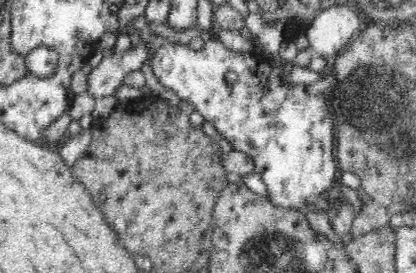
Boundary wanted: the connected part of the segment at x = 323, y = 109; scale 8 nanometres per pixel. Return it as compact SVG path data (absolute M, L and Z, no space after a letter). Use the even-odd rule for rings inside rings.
M208 38L205 40L205 45L200 50L193 50L188 45L183 45L181 43L172 43L166 42L161 47L159 47L153 58L151 59L150 64L152 65L152 70L154 75L160 84L166 86L173 90L181 99L187 100L192 103L195 108L195 112L200 113L204 117L204 121L214 125L214 132L218 132L218 136L222 136L224 140L228 140L228 144L234 147L234 151L244 153L246 157L250 157L254 161L254 172L260 174L262 182L266 185L269 193L270 202L275 206L275 208L280 208L284 210L296 210L296 212L310 212L310 210L332 210L335 208L336 202L332 200L332 196L322 196L324 192L332 190L334 186L334 180L336 180L336 162L334 162L334 138L335 138L335 120L332 120L331 110L328 110L328 100L324 98L324 94L308 94L306 92L306 86L294 86L294 88L288 88L284 86L282 78L288 76L294 68L294 62L284 62L284 66L276 66L274 62L270 62L268 58L260 60L256 56L244 56L240 52L234 52L229 50L220 40ZM226 72L236 72L237 80L233 84L228 84L226 81Z

